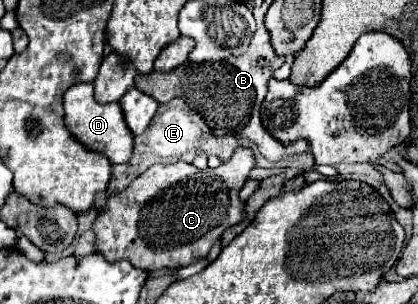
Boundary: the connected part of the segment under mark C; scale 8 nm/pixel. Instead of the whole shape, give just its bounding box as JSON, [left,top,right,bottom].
[93,149,253,271]

